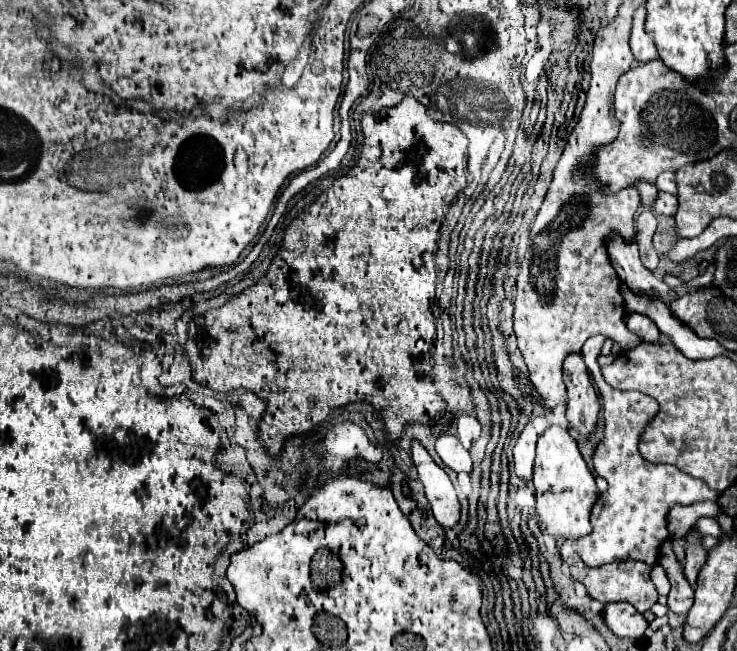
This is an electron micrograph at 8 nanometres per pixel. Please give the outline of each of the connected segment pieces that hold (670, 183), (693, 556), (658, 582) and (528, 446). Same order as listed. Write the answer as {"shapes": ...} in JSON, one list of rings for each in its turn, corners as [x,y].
{"shapes":[[[[662,172],[656,180],[658,188],[662,192],[670,192],[670,194],[678,194],[678,188],[676,188],[676,174],[674,172]]],[[[690,532],[686,546],[686,560],[684,560],[684,576],[692,586],[696,586],[696,578],[704,562],[706,562],[706,552],[700,546],[700,534]]],[[[656,566],[656,568],[652,570],[652,582],[654,582],[654,586],[656,586],[658,594],[668,596],[668,592],[670,592],[670,582],[668,582],[666,570],[664,570],[662,566]]],[[[526,426],[514,446],[514,472],[520,480],[530,482],[532,480],[532,466],[536,456],[536,440],[538,434],[532,426]]]]}

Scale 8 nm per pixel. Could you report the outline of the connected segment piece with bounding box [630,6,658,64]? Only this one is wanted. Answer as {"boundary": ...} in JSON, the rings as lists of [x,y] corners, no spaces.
{"boundary":[[[640,6],[634,12],[634,24],[632,24],[632,36],[630,36],[630,50],[640,64],[652,62],[658,56],[652,38],[644,32],[644,22],[646,22],[646,10],[644,6]]]}

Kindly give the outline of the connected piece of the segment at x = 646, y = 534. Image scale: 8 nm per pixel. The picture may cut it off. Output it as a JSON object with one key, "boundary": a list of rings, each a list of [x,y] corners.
{"boundary":[[[592,336],[582,346],[582,358],[604,400],[604,440],[594,450],[594,468],[608,480],[608,490],[600,494],[592,508],[592,532],[576,542],[576,552],[586,566],[602,566],[616,560],[642,560],[656,564],[660,546],[670,540],[666,514],[674,504],[694,504],[700,500],[716,500],[718,492],[678,470],[672,464],[650,464],[638,452],[638,442],[648,422],[658,414],[658,402],[642,392],[622,392],[608,386],[600,374],[598,356],[606,336]]]}

